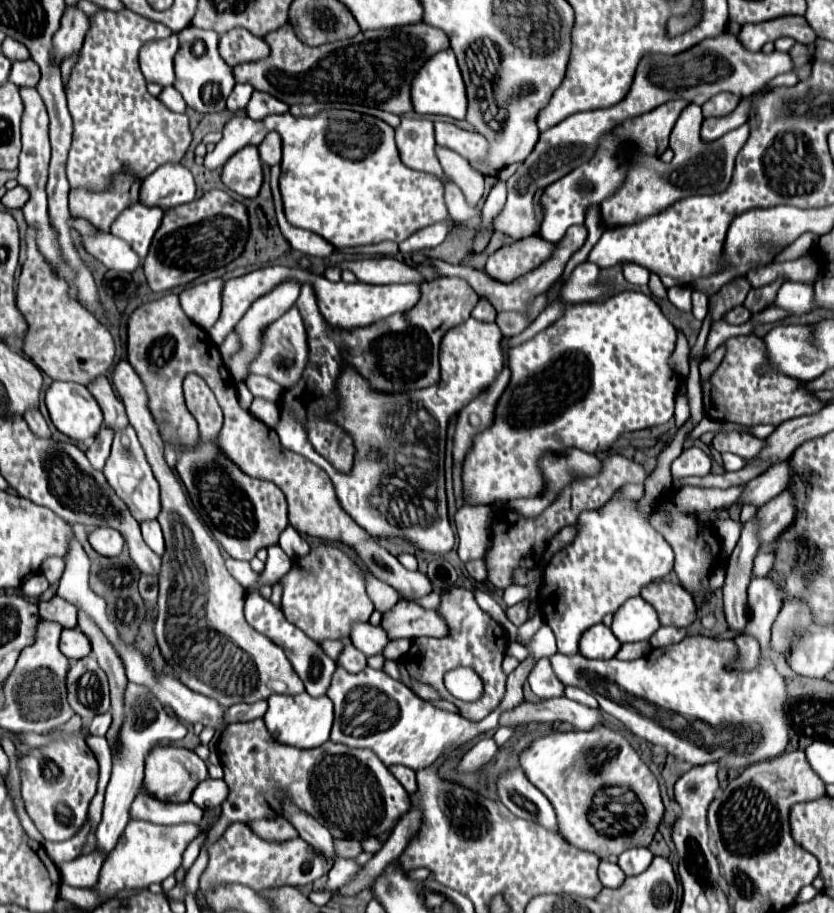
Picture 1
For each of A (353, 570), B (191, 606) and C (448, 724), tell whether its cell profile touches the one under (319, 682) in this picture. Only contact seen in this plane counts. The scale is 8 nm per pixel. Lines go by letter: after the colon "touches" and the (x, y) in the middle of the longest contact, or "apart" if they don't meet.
A: touches (297, 626)
B: touches (273, 643)
C: touches (330, 681)

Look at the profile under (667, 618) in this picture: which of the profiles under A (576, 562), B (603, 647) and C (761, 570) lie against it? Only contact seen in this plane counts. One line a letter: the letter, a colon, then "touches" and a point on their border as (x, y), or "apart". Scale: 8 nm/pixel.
A: touches (650, 582)
B: apart
C: apart

